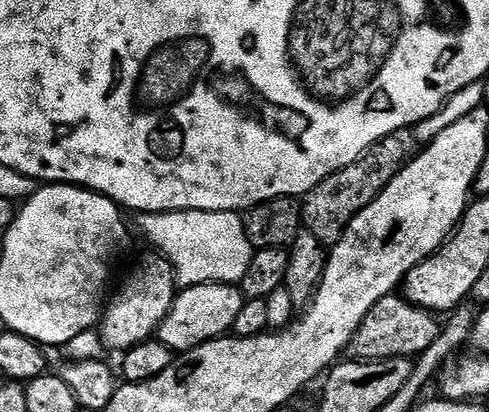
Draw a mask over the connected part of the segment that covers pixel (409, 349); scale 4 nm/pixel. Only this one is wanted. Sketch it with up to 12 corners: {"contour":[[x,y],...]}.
{"contour":[[404,294],[375,301],[347,346],[362,363],[413,359],[442,324]]}

